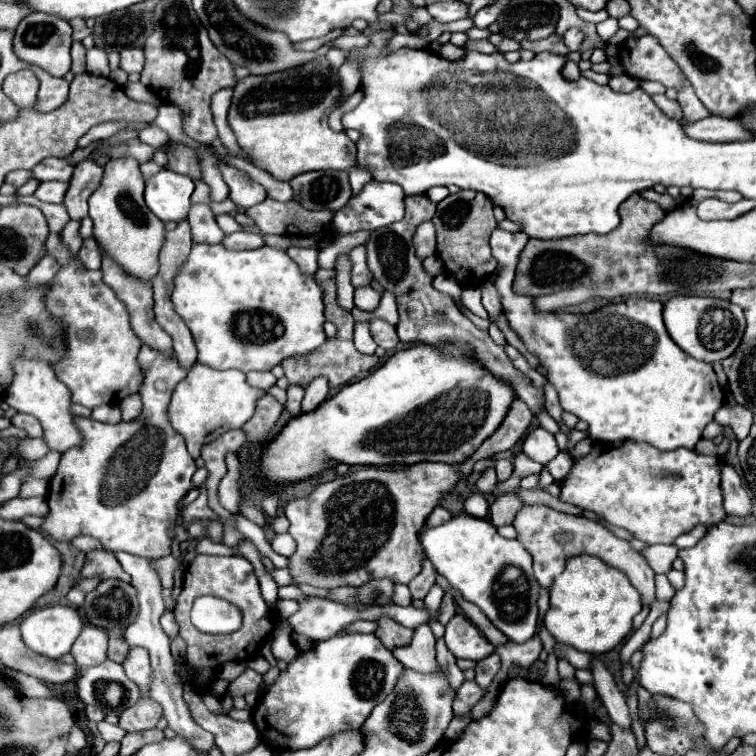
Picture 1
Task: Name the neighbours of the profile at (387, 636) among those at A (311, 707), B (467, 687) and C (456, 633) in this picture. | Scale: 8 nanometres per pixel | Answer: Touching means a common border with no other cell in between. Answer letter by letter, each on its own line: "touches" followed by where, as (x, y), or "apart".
A: touches (381, 641)
B: apart
C: apart

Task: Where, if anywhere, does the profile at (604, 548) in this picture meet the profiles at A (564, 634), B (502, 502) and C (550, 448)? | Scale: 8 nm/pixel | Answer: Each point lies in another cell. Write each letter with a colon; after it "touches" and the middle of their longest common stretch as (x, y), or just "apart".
A: touches (603, 562)
B: touches (517, 512)
C: apart

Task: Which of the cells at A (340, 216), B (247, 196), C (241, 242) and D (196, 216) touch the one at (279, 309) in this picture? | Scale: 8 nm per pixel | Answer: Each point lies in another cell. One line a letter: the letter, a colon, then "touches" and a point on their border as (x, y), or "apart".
A: apart
B: apart
C: touches (241, 249)
D: touches (207, 242)

